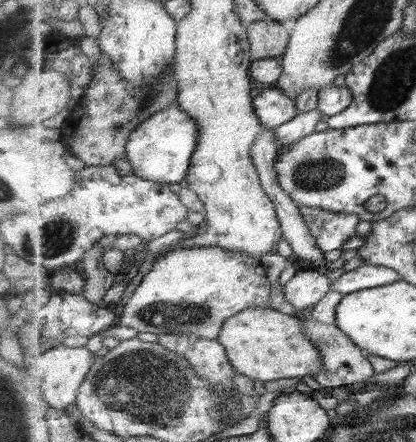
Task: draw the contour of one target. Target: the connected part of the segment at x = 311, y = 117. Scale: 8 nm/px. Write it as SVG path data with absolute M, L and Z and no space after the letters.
M317 107L307 113L298 113L291 121L282 127L277 127L278 154L286 145L307 138L317 129L317 123L323 119L322 111Z

